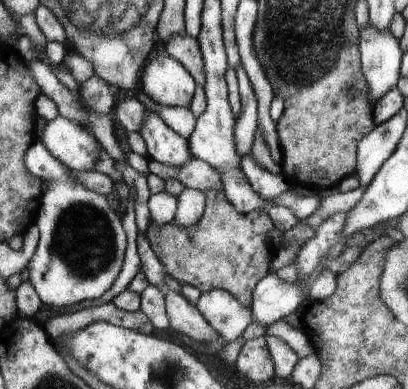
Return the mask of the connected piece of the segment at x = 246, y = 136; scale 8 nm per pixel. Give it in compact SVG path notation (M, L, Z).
M243 64L235 68L238 77L238 86L241 94L241 114L237 115L236 141L242 156L252 152L255 130L257 130L258 106L257 94L251 86L251 80L245 72Z

